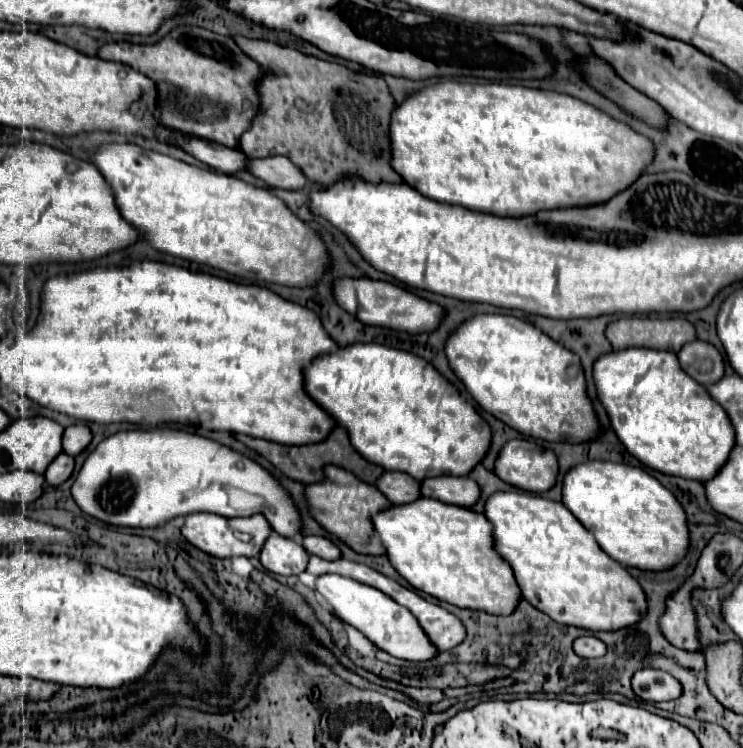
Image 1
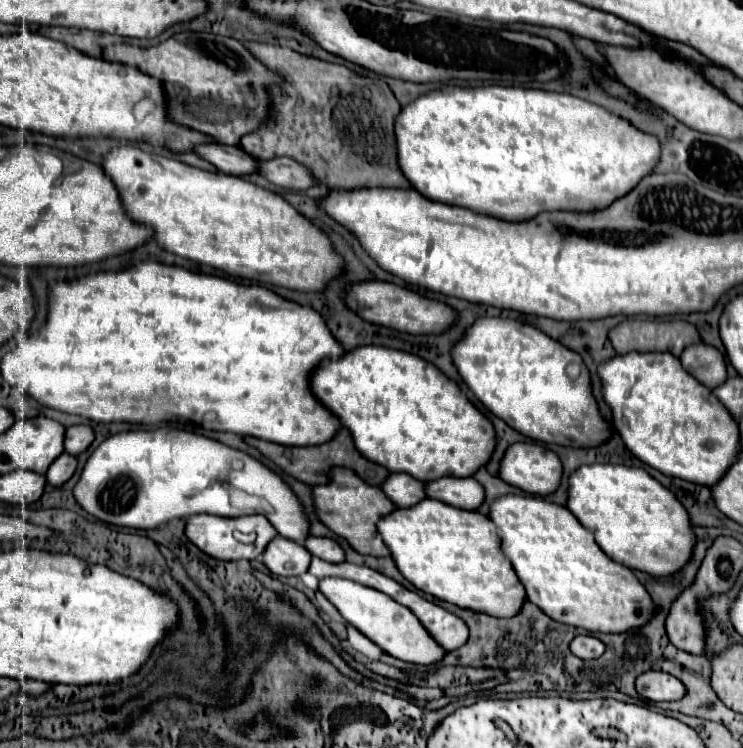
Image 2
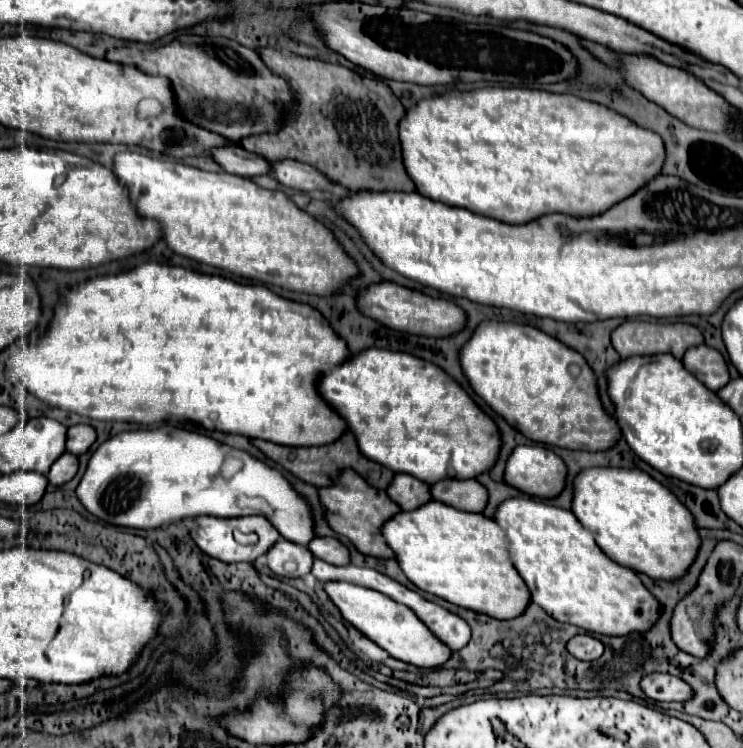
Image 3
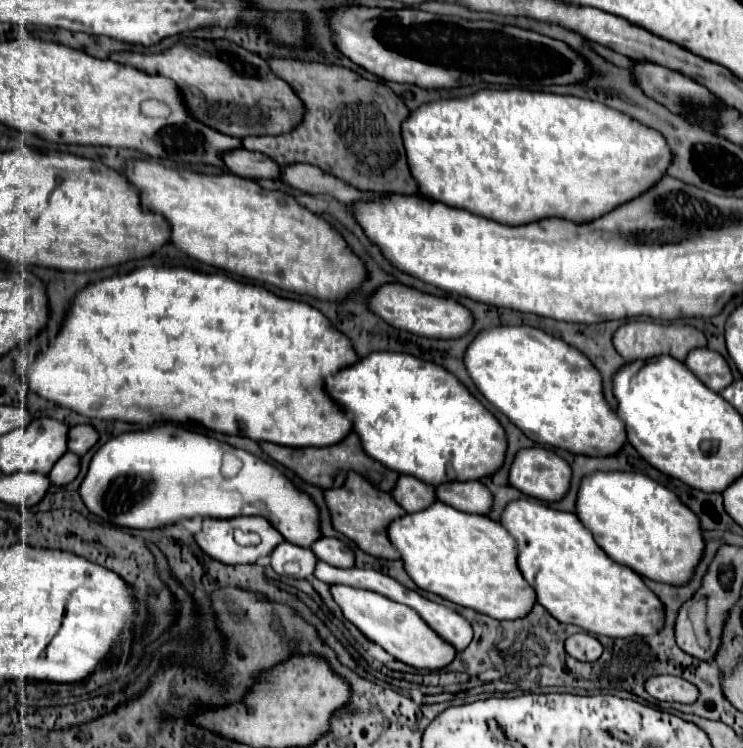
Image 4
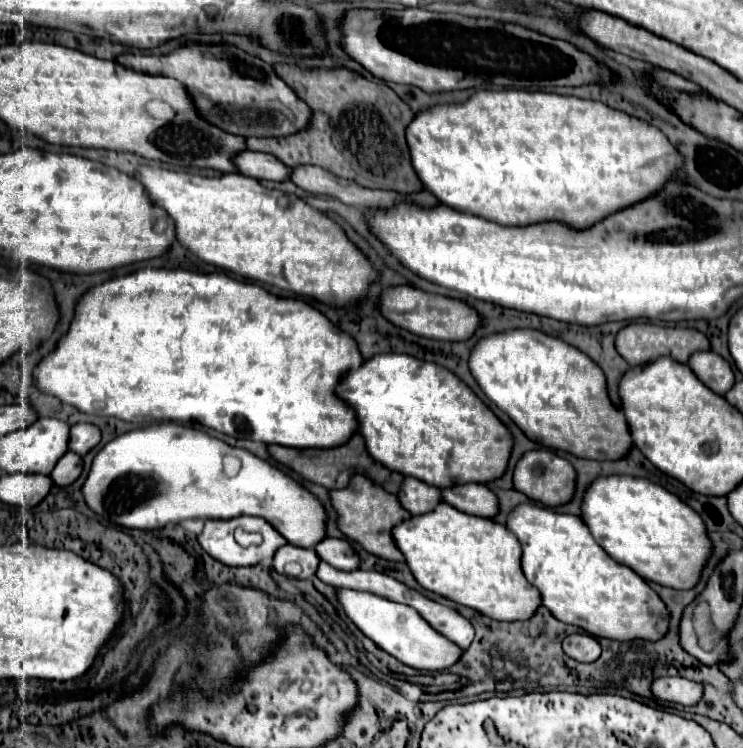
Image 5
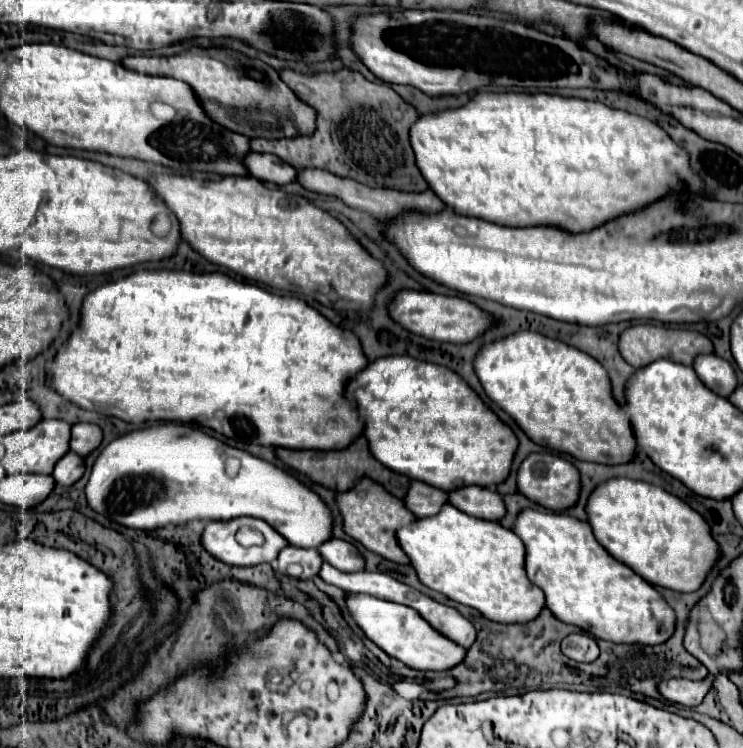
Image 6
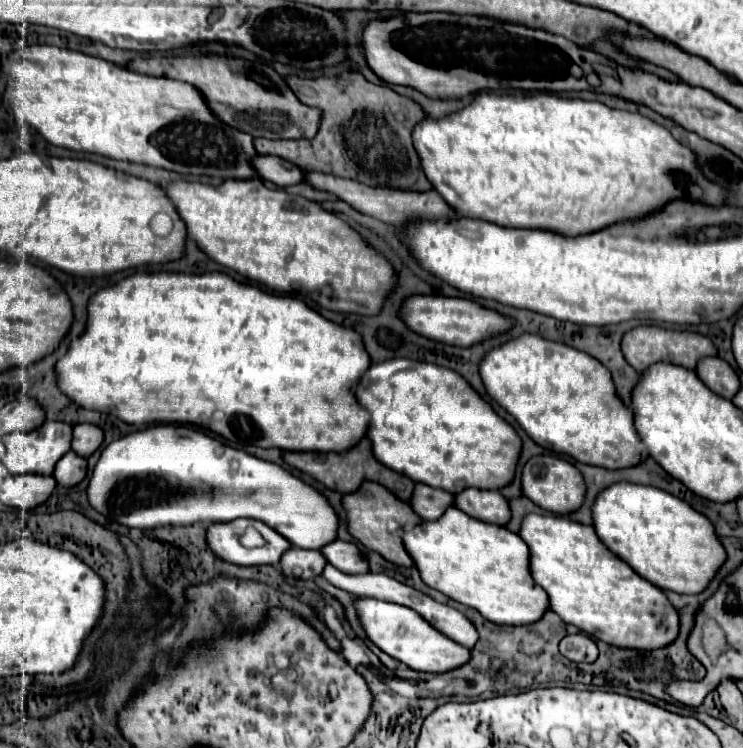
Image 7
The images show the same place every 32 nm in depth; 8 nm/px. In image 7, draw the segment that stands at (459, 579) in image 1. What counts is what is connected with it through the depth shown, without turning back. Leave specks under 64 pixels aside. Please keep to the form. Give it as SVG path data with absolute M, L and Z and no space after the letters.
M450 508L440 520L424 522L414 532L406 530L404 546L430 588L478 610L490 622L530 624L548 610L548 594L532 582L528 572L528 546L508 528L480 522L458 508Z

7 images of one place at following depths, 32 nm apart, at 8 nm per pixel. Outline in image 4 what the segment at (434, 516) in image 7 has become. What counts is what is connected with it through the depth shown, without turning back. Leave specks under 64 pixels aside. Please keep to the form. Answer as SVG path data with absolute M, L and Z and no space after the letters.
M400 476L396 490L392 494L394 494L394 500L408 514L420 512L420 510L424 510L436 502L436 488L426 484L426 482L420 482L414 476Z

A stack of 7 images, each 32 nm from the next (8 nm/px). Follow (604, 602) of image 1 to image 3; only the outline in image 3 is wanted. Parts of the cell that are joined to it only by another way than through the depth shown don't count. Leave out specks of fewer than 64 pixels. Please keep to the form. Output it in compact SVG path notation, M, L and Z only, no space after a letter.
M510 498L504 500L496 512L496 522L506 532L512 542L510 552L514 566L528 584L532 592L532 602L542 606L554 620L574 624L590 634L606 636L626 636L628 632L648 632L652 624L660 618L660 604L642 584L634 570L610 560L594 542L592 532L588 532L570 510L550 506L538 498Z

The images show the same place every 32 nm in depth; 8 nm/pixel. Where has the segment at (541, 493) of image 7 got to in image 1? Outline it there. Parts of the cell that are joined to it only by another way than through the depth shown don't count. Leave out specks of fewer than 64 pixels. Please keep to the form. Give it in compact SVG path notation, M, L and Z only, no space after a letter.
M510 440L498 460L496 476L526 492L548 492L558 478L558 458L530 440Z

